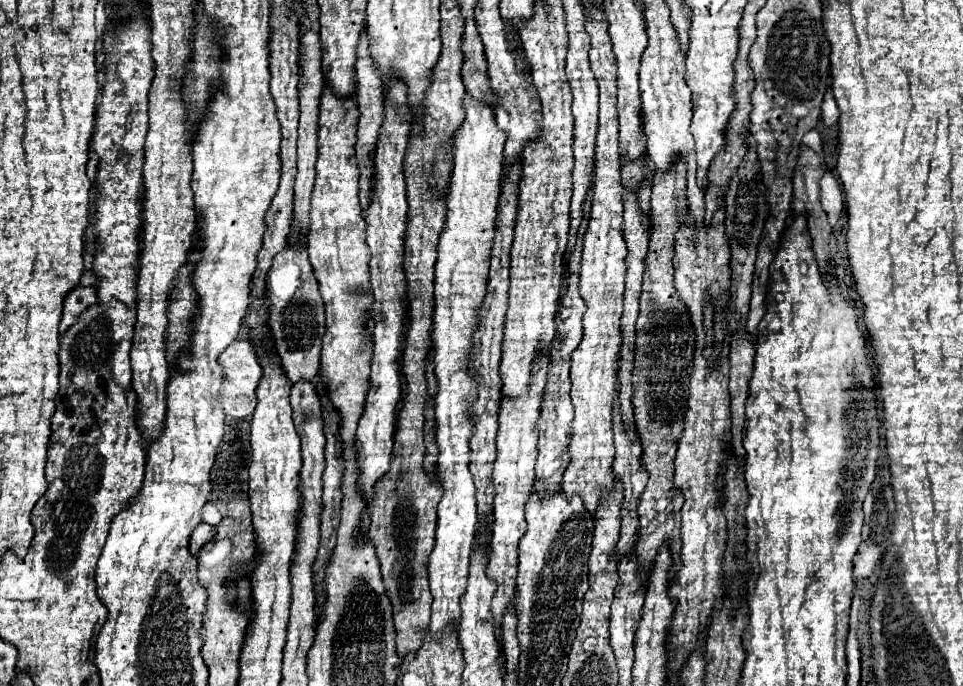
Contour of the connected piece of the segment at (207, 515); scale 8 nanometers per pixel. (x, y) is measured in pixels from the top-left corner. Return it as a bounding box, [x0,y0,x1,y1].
[202,502,222,526]

